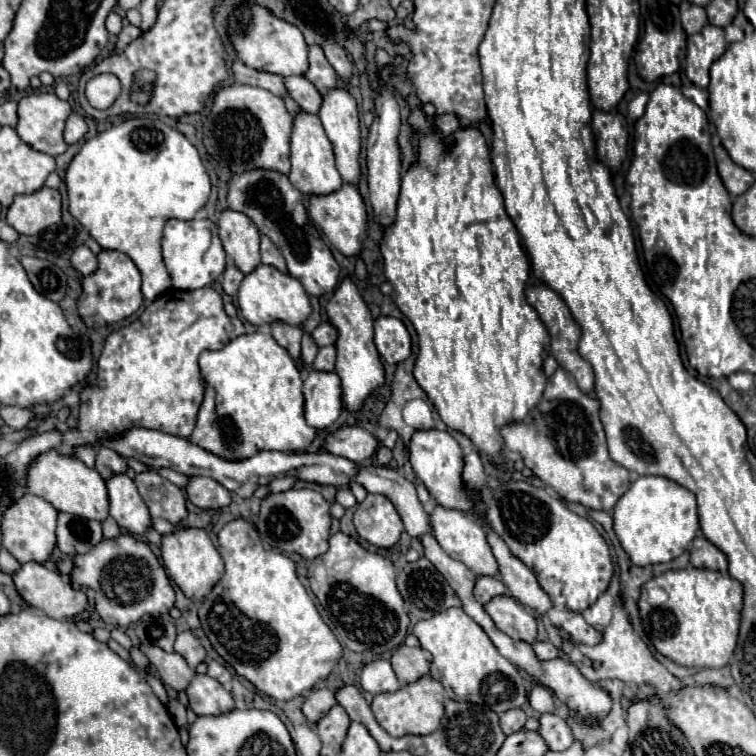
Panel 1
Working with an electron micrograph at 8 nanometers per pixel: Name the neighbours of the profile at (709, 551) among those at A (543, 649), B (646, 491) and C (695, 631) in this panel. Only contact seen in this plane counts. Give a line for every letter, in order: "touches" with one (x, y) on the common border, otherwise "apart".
A: apart
B: touches (693, 540)
C: touches (709, 569)

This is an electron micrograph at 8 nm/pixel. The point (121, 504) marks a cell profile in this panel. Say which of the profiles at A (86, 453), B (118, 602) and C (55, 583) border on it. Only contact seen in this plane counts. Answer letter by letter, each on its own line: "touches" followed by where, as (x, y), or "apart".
A: apart
B: touches (133, 534)
C: apart

